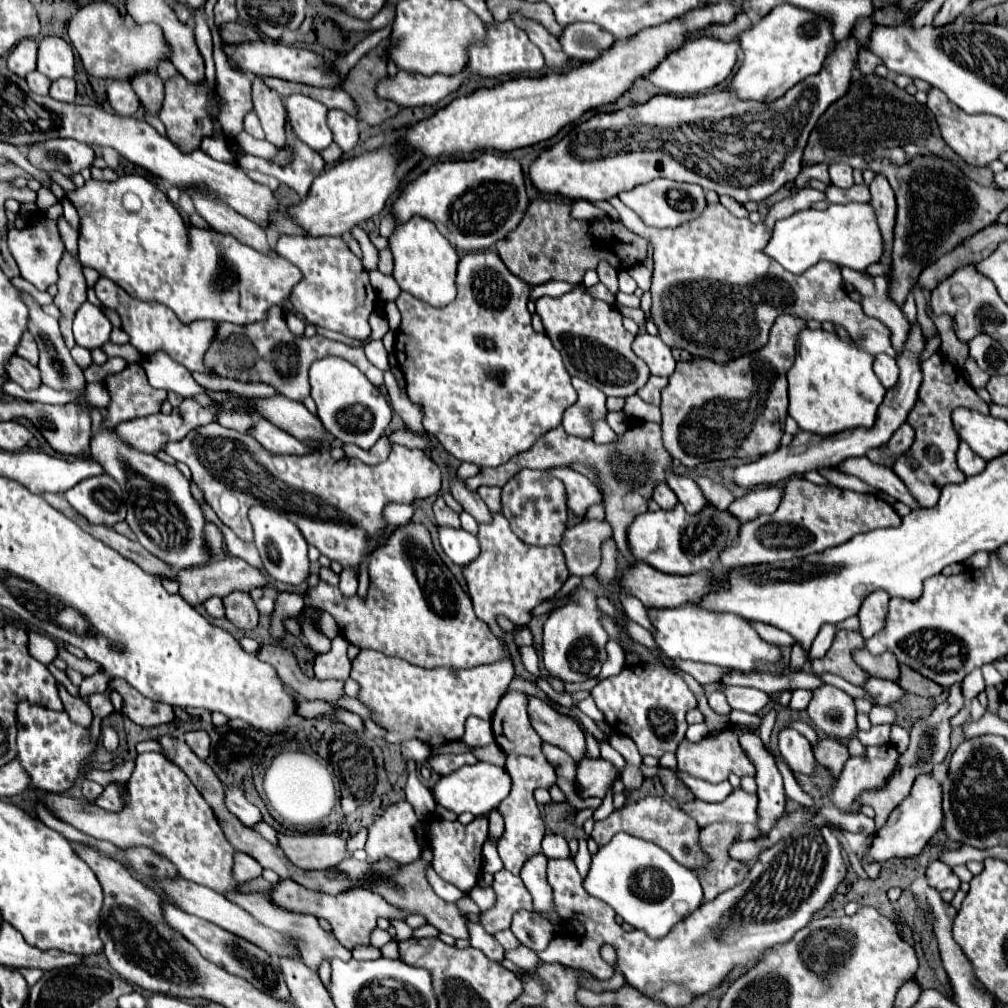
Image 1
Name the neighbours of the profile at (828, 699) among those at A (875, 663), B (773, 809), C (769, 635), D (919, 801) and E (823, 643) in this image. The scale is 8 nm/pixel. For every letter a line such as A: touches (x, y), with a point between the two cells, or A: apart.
A: apart
B: apart
C: apart
D: apart
E: apart

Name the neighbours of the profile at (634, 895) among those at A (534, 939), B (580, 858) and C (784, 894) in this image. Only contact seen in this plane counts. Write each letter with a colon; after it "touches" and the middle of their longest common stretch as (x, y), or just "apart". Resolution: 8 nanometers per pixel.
A: apart
B: touches (588, 868)
C: touches (669, 930)

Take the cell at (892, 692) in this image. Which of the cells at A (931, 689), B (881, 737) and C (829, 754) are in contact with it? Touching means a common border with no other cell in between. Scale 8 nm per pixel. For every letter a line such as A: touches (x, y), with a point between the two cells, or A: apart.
A: touches (901, 686)
B: apart
C: apart

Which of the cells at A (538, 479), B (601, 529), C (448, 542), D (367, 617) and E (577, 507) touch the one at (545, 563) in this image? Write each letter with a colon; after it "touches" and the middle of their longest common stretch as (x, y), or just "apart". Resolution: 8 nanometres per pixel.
A: touches (520, 538)
B: touches (564, 559)
C: touches (479, 551)
D: touches (482, 621)
E: apart

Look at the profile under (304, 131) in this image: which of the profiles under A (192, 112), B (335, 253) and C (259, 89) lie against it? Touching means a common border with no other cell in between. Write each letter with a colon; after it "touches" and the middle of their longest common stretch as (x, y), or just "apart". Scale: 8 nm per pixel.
A: apart
B: apart
C: touches (285, 110)

